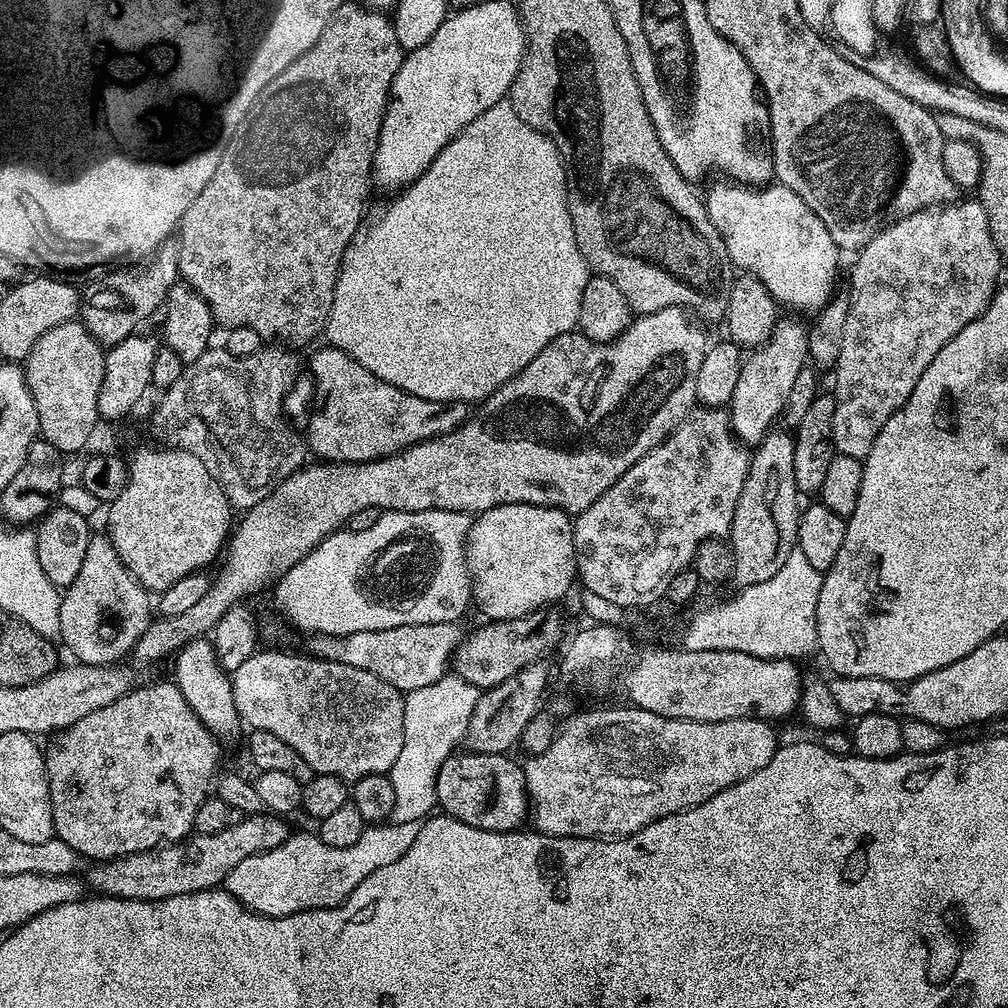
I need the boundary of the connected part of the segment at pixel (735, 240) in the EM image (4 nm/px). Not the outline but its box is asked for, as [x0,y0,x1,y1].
[706,182,841,314]

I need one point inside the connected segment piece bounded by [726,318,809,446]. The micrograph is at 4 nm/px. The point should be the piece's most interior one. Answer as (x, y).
(767, 376)

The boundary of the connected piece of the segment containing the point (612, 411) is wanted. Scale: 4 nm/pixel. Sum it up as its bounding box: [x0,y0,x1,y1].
[134,308,710,664]

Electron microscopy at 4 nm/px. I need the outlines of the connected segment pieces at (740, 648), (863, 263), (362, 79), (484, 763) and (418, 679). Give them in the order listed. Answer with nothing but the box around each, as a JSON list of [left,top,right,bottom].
[[719,550,824,660],[834,198,1002,460],[176,2,406,350],[436,751,530,832],[315,622,466,694]]

